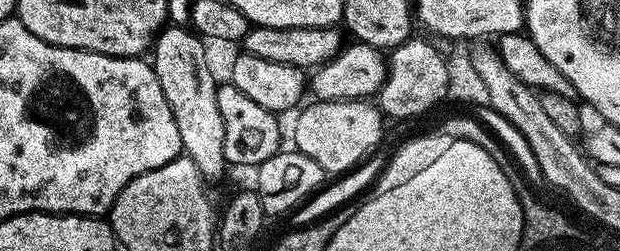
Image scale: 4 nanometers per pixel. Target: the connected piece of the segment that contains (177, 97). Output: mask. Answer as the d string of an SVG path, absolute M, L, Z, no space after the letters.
M180 25L167 26L155 38L152 66L168 107L172 109L185 156L200 169L203 179L213 181L223 175L228 164L224 157L224 119L219 109L219 84L204 46L205 42L191 30Z

